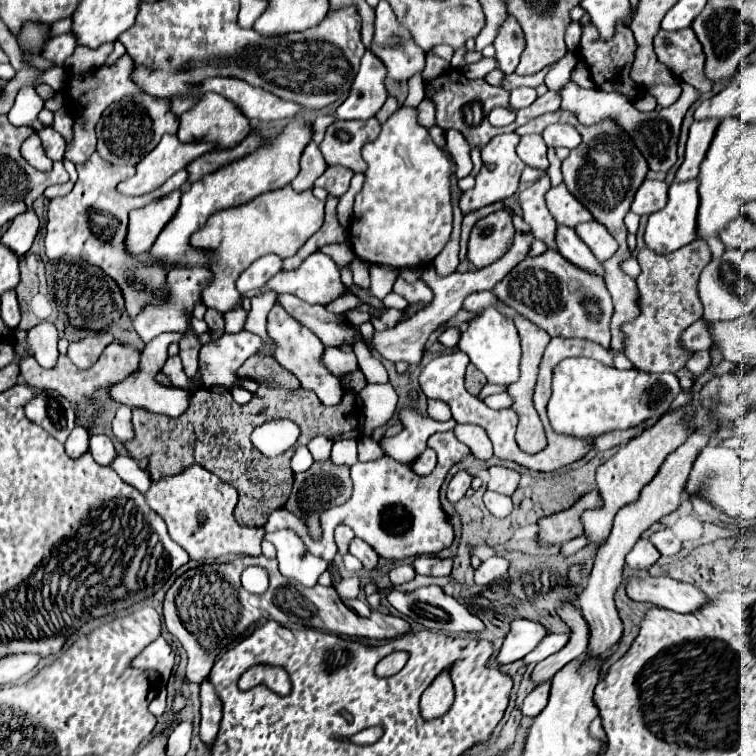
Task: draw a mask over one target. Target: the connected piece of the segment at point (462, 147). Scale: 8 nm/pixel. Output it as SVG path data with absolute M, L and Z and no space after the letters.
M447 130L445 134L447 138L447 152L453 156L455 164L457 164L457 176L459 178L465 178L469 172L471 172L471 158L469 158L469 144L467 140L463 138L461 132L457 130Z

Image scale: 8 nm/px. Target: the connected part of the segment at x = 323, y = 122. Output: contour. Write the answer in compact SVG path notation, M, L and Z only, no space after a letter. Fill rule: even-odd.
M319 116L319 118L313 122L313 136L311 136L311 140L313 140L315 144L321 144L323 134L325 134L327 126L329 126L333 120L335 120L333 116Z

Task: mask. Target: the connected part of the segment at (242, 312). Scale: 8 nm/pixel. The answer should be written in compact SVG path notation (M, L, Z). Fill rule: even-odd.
M235 308L225 312L225 332L241 332L245 326L249 310L245 308Z

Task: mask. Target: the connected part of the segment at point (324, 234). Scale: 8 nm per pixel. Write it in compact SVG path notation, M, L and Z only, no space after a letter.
M333 196L327 198L327 202L325 202L325 222L323 222L321 230L315 232L293 258L285 260L283 270L297 268L309 254L313 254L315 250L319 250L325 244L341 244L341 242L349 240L347 228L343 228L337 220L337 204L339 204L339 198L333 198Z

